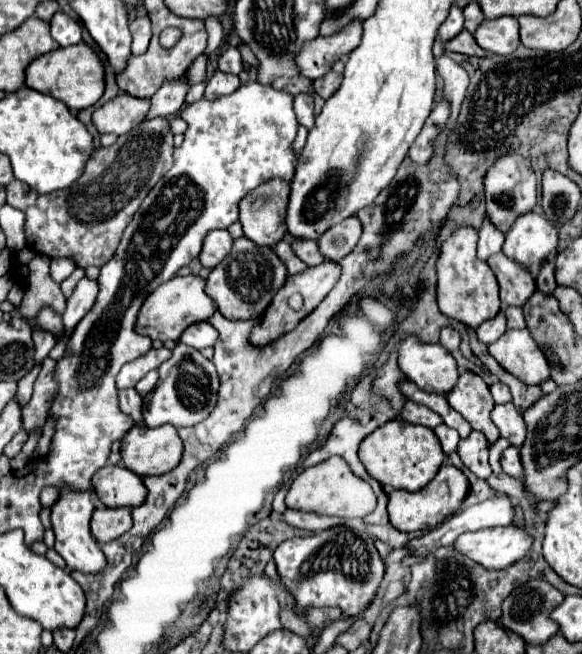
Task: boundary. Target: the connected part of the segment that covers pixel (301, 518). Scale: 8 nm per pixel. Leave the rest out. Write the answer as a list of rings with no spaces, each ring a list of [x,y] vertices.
[[[286,509],[286,513],[284,513],[284,521],[294,525],[294,527],[312,531],[312,533],[320,533],[320,531],[326,531],[330,527],[344,523],[338,517],[322,517],[322,515],[318,517],[318,515],[312,515],[312,513],[298,513],[298,511],[290,511],[290,509]]]

